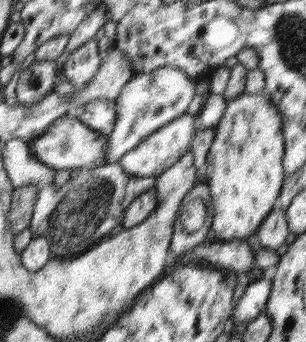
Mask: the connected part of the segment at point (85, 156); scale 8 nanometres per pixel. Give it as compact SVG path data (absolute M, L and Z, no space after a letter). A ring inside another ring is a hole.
M72 112L58 119L44 135L29 141L28 144L33 157L37 157L44 165L53 169L88 170L104 163L105 145L108 145L108 138L85 125L85 122L79 120Z

